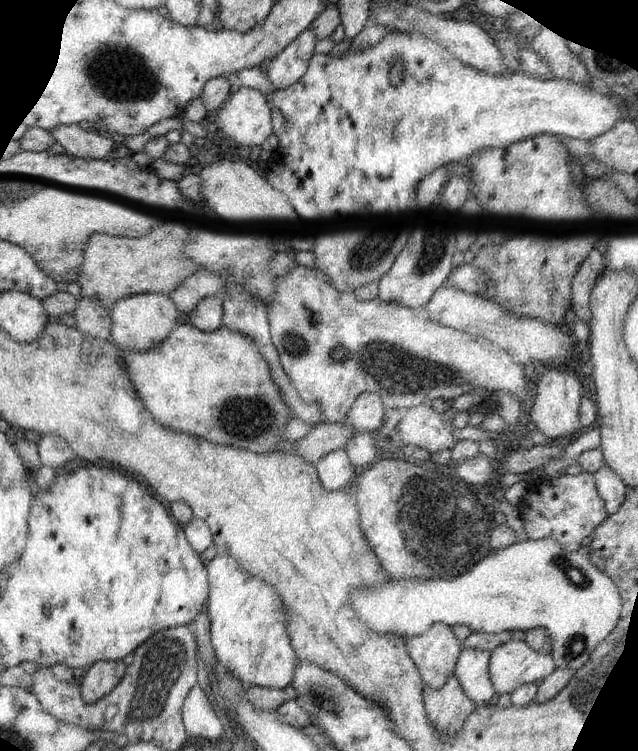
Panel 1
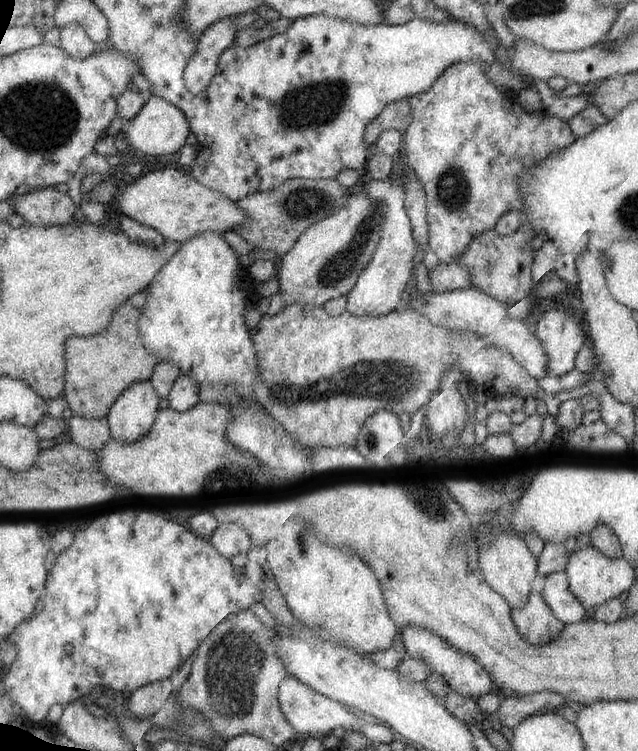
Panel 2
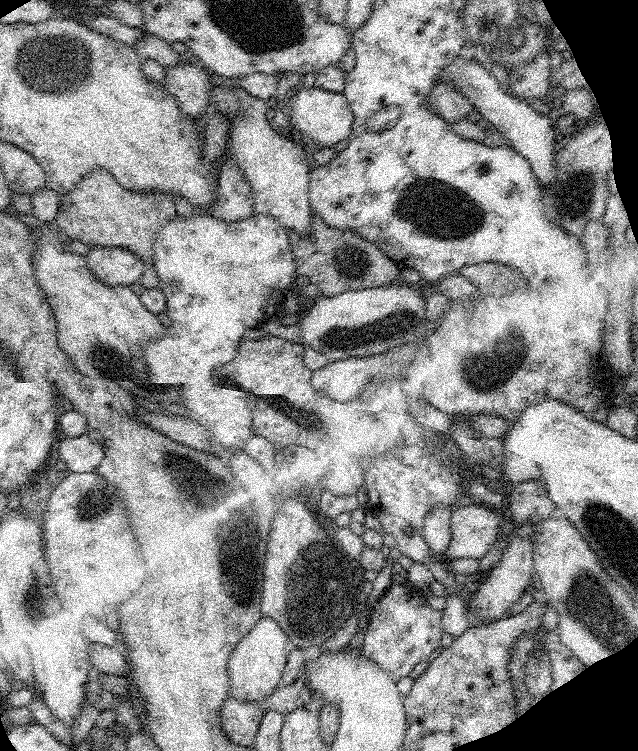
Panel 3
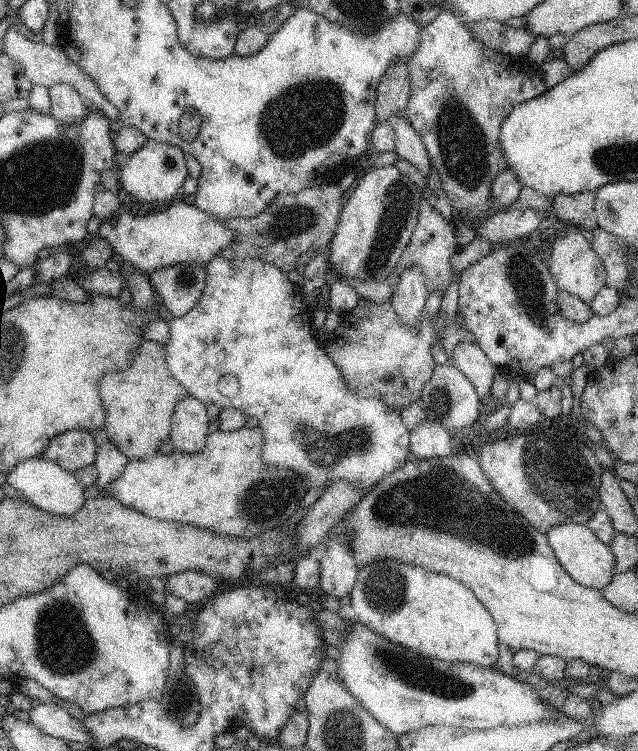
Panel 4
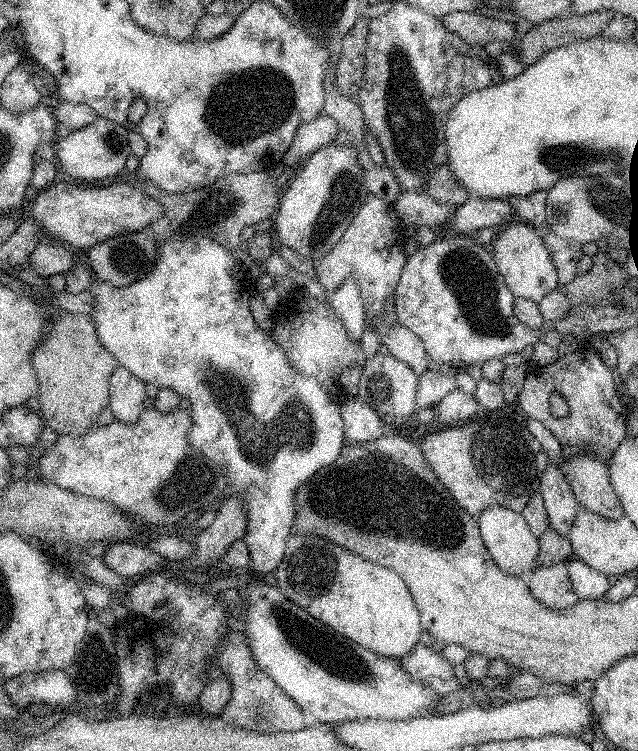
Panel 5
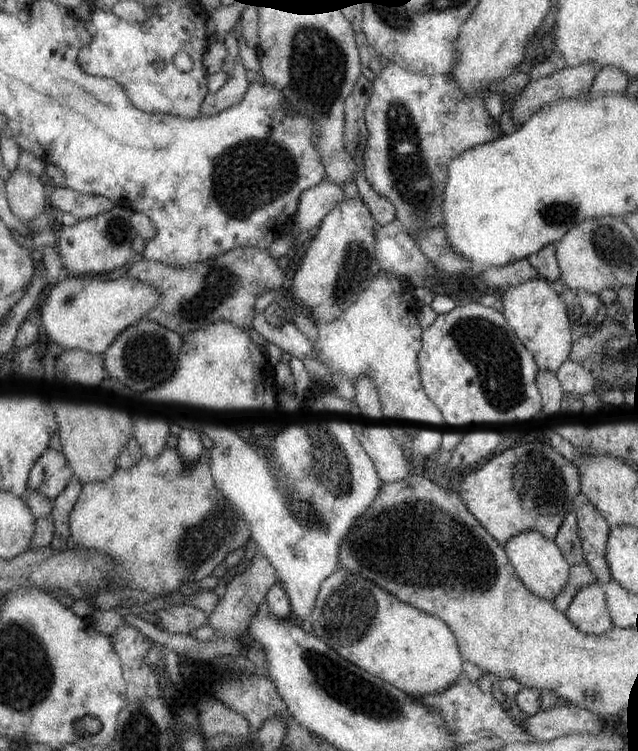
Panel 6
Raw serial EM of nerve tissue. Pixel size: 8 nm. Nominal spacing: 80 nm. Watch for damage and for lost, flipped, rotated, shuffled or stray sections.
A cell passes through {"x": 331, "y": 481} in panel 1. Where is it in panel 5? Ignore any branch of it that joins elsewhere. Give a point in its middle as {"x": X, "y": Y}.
{"x": 361, "y": 424}

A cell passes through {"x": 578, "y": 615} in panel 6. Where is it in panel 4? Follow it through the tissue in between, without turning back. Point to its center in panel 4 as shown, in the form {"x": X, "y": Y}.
{"x": 626, "y": 593}

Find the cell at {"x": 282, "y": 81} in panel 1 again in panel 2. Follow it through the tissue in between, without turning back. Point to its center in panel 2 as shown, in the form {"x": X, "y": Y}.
{"x": 220, "y": 37}

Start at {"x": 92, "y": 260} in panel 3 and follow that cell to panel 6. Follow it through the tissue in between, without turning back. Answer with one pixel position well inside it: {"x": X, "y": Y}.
{"x": 150, "y": 429}

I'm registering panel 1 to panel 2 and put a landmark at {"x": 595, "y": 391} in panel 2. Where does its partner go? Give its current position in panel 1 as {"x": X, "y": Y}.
{"x": 591, "y": 451}

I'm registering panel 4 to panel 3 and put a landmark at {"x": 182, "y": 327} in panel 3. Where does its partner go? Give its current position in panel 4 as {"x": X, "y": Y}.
{"x": 272, "y": 402}

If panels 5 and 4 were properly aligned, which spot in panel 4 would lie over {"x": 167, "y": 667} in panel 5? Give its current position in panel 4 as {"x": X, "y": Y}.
{"x": 250, "y": 693}

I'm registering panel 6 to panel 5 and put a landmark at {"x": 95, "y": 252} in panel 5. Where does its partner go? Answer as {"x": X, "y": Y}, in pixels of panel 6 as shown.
{"x": 110, "y": 354}

